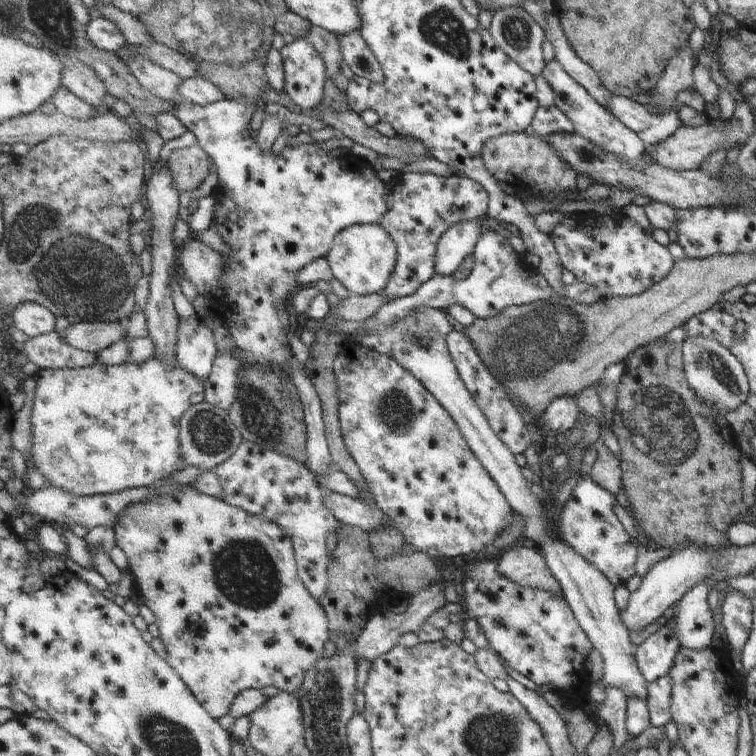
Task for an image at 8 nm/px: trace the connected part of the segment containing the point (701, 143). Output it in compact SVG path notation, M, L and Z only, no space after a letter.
M736 103L733 116L729 120L722 120L715 126L707 121L697 128L680 125L665 141L645 148L645 155L650 157L657 165L673 170L696 170L699 165L716 150L730 149L733 146L740 147L747 142L753 133L753 115L746 103Z

